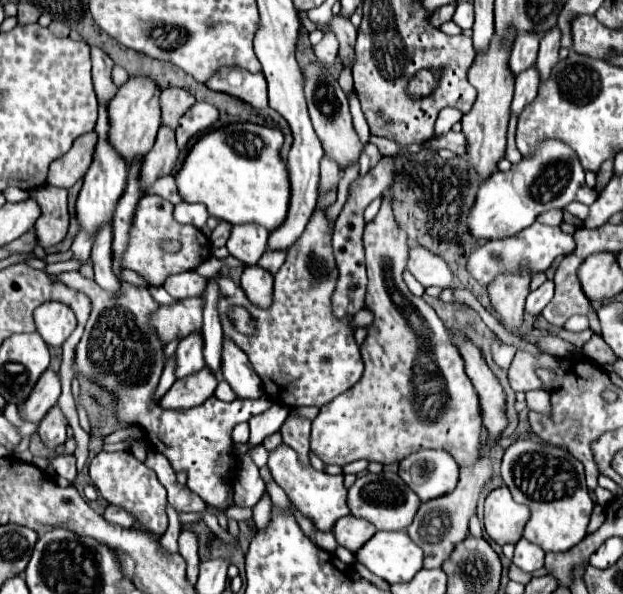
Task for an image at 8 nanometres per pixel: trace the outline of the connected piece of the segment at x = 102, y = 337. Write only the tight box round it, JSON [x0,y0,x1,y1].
[59,157,273,507]

